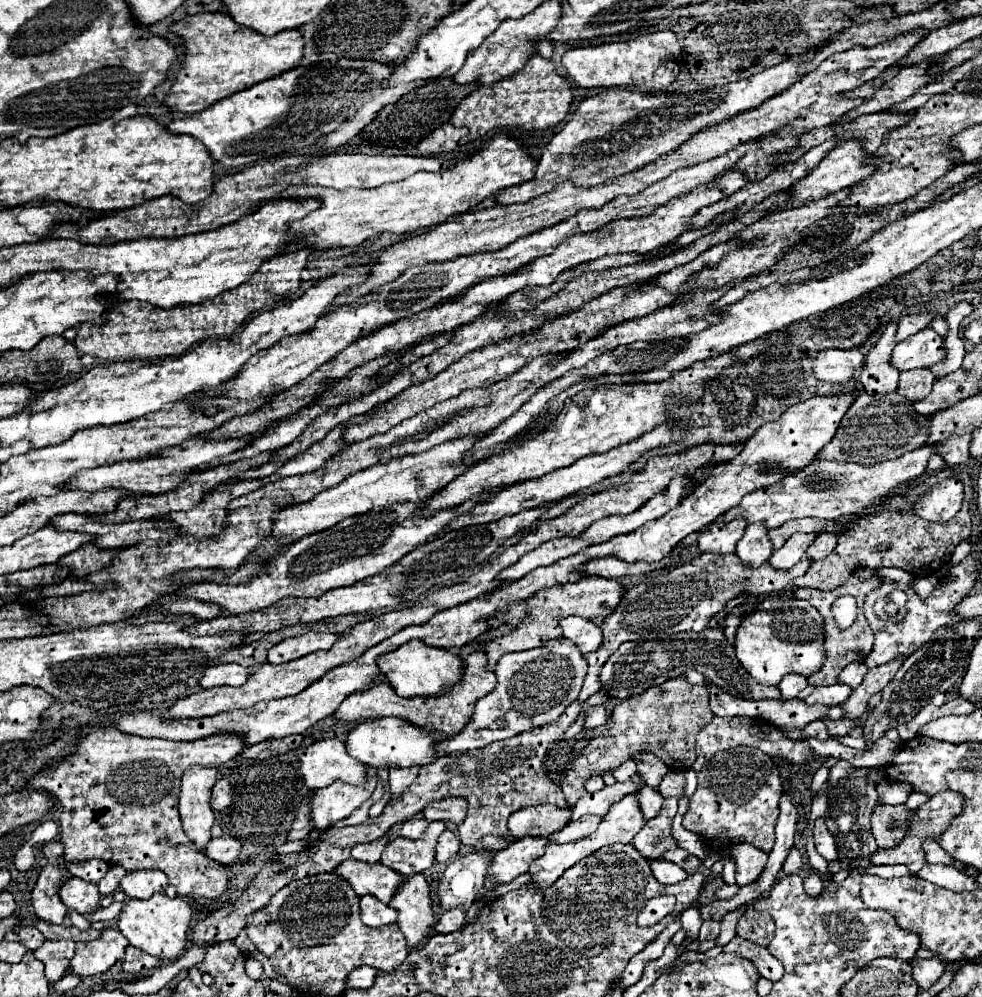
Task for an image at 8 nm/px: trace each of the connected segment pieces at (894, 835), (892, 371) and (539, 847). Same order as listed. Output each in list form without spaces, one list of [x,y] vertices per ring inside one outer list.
[[[877,805],[871,817],[871,831],[881,849],[897,845],[907,833],[907,821],[913,813],[905,805]]]
[[[889,323],[883,337],[877,341],[877,345],[867,353],[865,357],[865,369],[859,375],[859,381],[863,389],[869,395],[885,395],[893,393],[899,383],[899,371],[889,363],[891,351],[897,345],[895,341],[895,323]]]
[[[525,837],[499,851],[491,861],[491,873],[495,881],[509,883],[515,877],[523,875],[529,869],[531,861],[545,853],[545,845],[545,837]]]

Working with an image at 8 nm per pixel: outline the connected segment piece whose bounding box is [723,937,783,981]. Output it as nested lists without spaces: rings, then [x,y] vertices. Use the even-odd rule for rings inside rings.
[[[733,937],[733,941],[729,941],[723,947],[723,953],[737,953],[745,959],[749,959],[761,973],[761,977],[767,977],[771,981],[779,981],[783,975],[783,967],[781,963],[767,951],[767,947],[749,943],[747,939],[741,937]]]

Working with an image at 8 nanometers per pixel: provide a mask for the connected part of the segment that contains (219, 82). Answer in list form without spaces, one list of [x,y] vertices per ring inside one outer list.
[[[227,13],[189,15],[177,21],[171,31],[185,39],[187,57],[185,65],[175,77],[165,105],[185,115],[205,111],[219,99],[239,93],[241,89],[249,89],[259,81],[277,77],[297,67],[303,59],[305,43],[299,31],[281,31],[273,37],[265,37],[257,31],[249,31],[247,27],[239,27]]]

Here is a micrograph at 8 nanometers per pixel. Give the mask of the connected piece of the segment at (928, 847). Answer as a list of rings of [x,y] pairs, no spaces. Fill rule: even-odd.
[[[935,841],[925,843],[925,853],[927,853],[927,863],[945,863],[945,865],[953,863],[953,857],[945,853]]]

